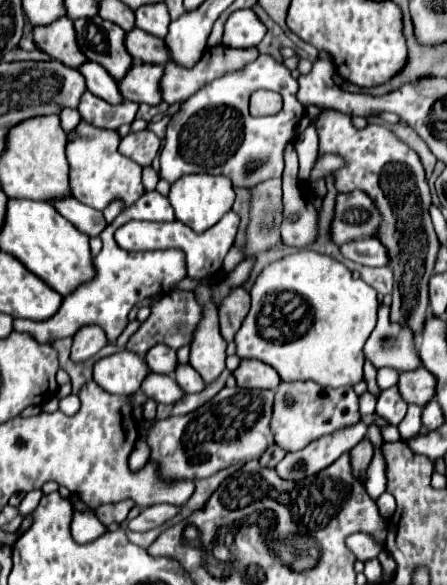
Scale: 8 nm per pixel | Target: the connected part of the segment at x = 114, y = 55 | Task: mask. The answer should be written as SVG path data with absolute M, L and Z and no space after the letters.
M100 16L74 20L76 42L82 54L102 64L112 78L120 80L132 66L132 56L124 50L124 30L114 22L102 20Z

